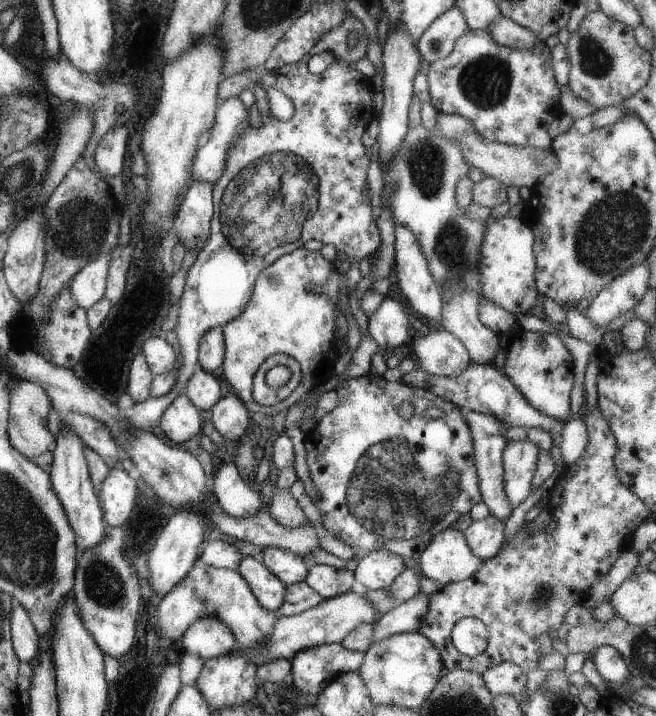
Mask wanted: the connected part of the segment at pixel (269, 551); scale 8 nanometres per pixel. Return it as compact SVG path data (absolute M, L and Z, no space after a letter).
M264 547L260 556L263 564L283 584L305 581L309 565L298 554L278 547Z

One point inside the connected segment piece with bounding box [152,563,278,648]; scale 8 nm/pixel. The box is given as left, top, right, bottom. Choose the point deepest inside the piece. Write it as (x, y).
(205, 591)

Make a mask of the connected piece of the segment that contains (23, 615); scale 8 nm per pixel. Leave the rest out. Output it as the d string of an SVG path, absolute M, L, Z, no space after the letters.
M18 602L12 608L11 634L12 643L17 658L22 662L32 664L34 656L38 656L40 634L30 620L29 613Z

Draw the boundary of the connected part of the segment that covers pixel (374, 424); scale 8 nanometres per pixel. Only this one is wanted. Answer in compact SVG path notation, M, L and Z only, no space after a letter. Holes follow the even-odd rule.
M371 371L359 378L345 380L342 384L336 386L335 391L338 393L338 404L336 408L329 414L326 414L320 422L317 422L316 426L308 431L305 438L308 470L310 472L310 478L314 482L314 487L318 490L318 494L310 498L321 515L322 525L328 532L333 533L349 545L357 559L361 559L373 551L385 549L389 552L394 552L394 554L400 554L402 557L419 561L426 546L430 544L434 536L437 536L444 530L450 529L452 524L455 524L464 514L468 514L475 504L483 501L480 478L477 474L473 456L472 432L468 428L468 422L464 420L464 416L460 414L460 410L452 402L435 396L429 390L412 388L412 386L408 386L408 384L404 384L402 381L388 382L384 376L379 376ZM404 401L408 401L414 406L414 416L412 418L406 418L406 420L398 414L400 412L400 405ZM430 406L440 408L445 416L442 416L442 418L426 418L424 416L424 410L430 408Z

